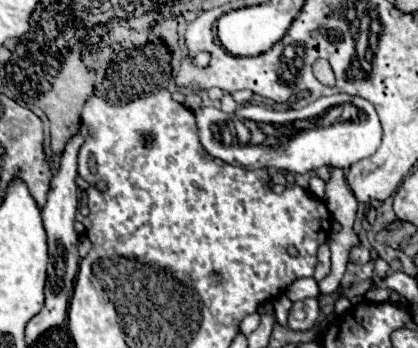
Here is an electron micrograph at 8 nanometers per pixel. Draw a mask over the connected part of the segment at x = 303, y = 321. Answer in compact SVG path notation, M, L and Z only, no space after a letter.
M305 298L299 302L293 302L289 312L289 328L293 330L309 330L319 316L319 300L317 298Z

